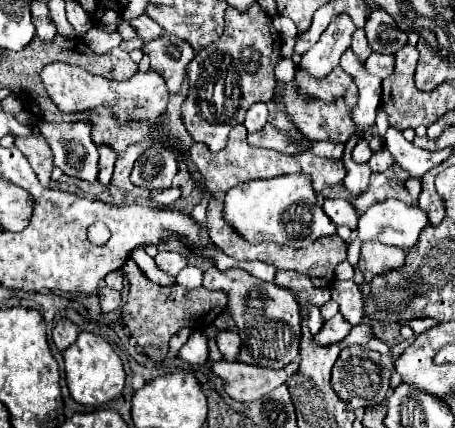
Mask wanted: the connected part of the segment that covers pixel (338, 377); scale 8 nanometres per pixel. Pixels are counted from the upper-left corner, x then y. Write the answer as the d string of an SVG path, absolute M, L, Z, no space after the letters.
M360 346L344 348L334 364L334 392L342 398L346 406L350 406L350 410L382 404L388 394L388 380L390 380L390 370L386 368L382 354L362 350Z

